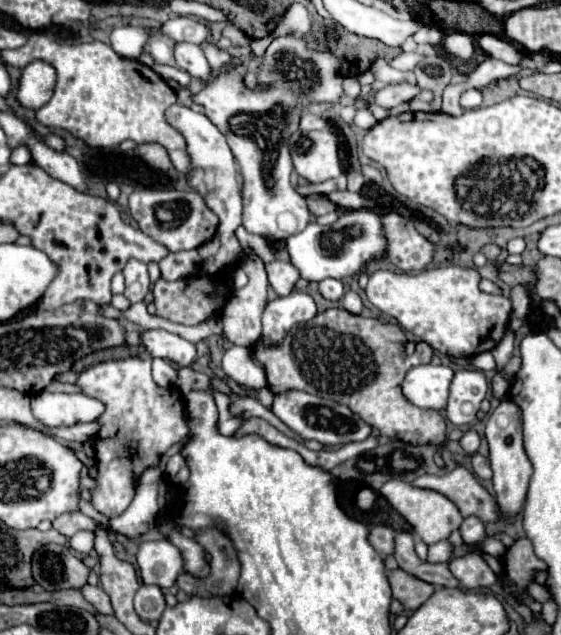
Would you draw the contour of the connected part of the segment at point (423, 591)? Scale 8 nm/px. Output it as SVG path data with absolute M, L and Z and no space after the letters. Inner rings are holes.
M394 570L390 574L390 586L392 586L392 596L398 598L404 604L404 608L408 608L408 610L416 610L434 592L432 584L422 582L418 578L406 574L404 570Z

